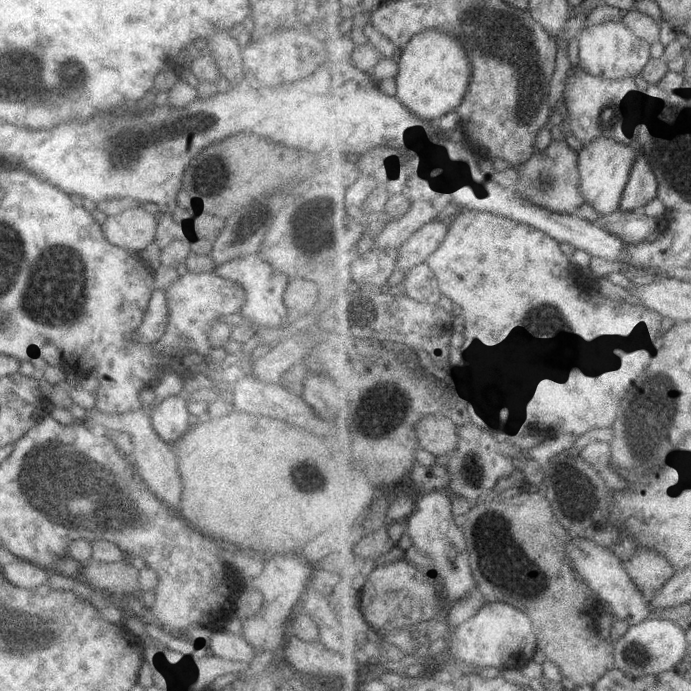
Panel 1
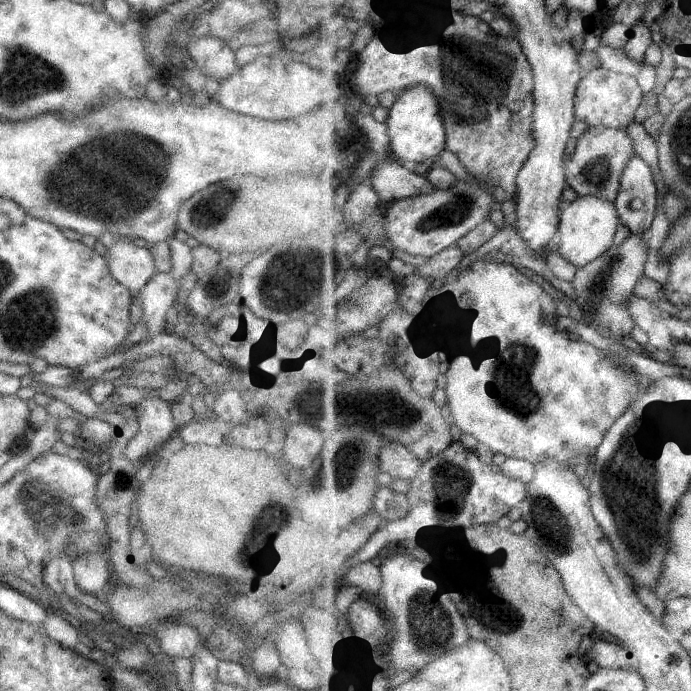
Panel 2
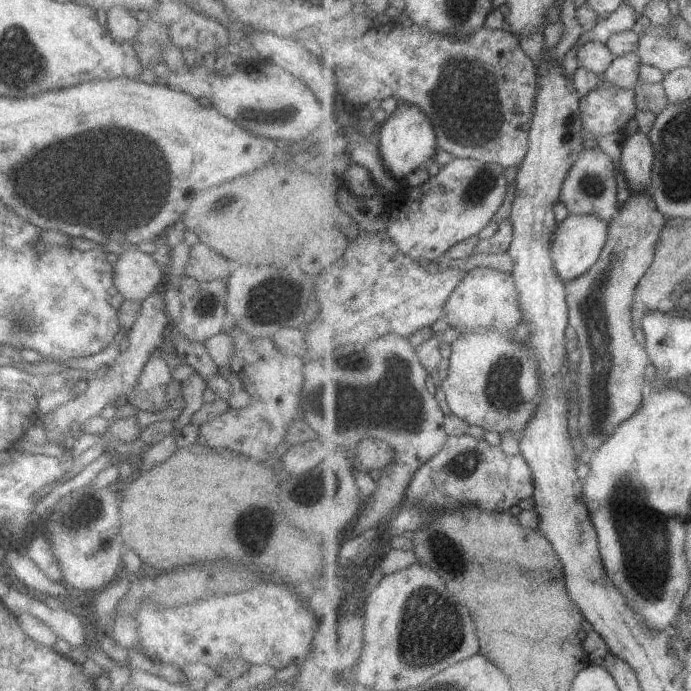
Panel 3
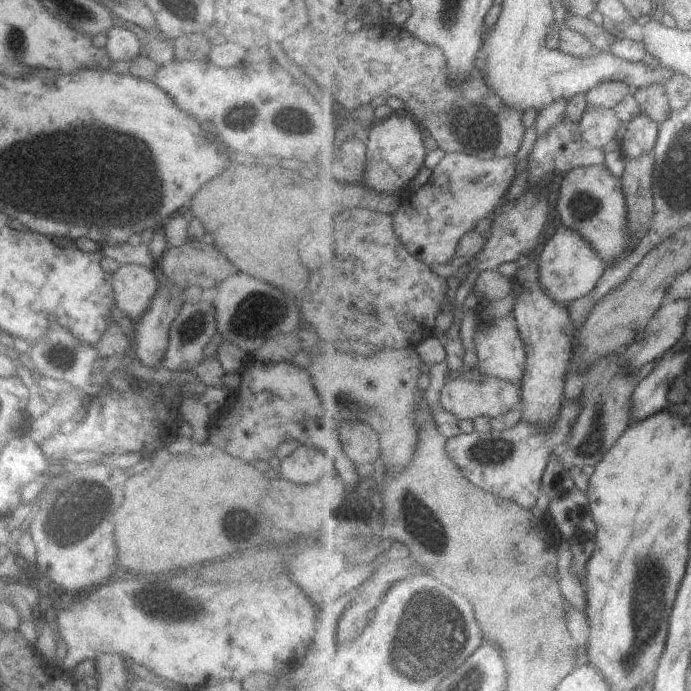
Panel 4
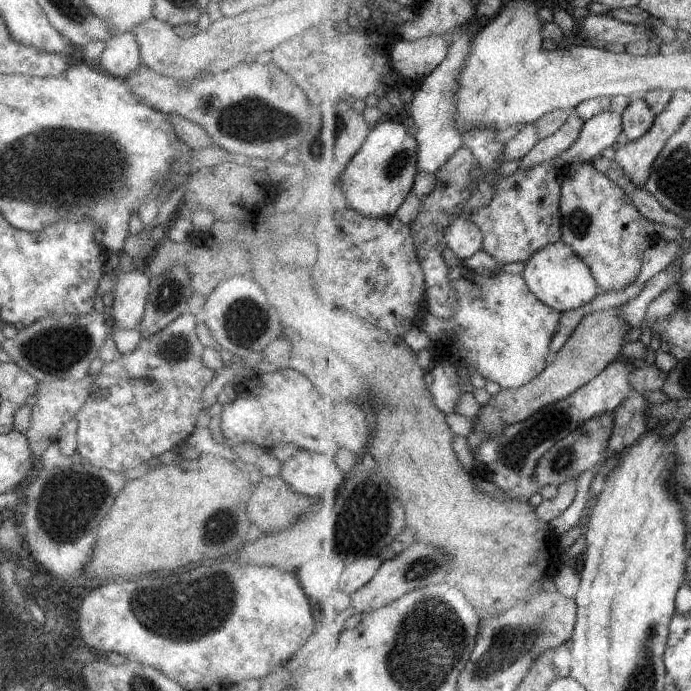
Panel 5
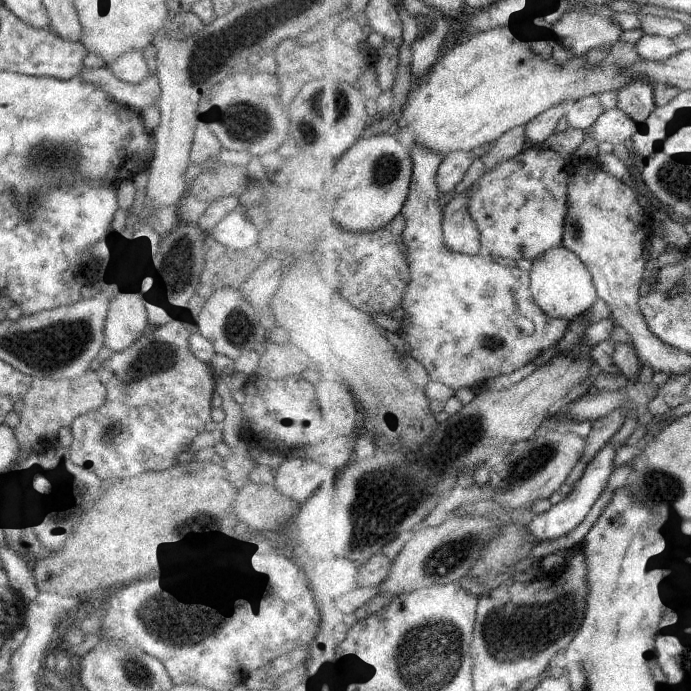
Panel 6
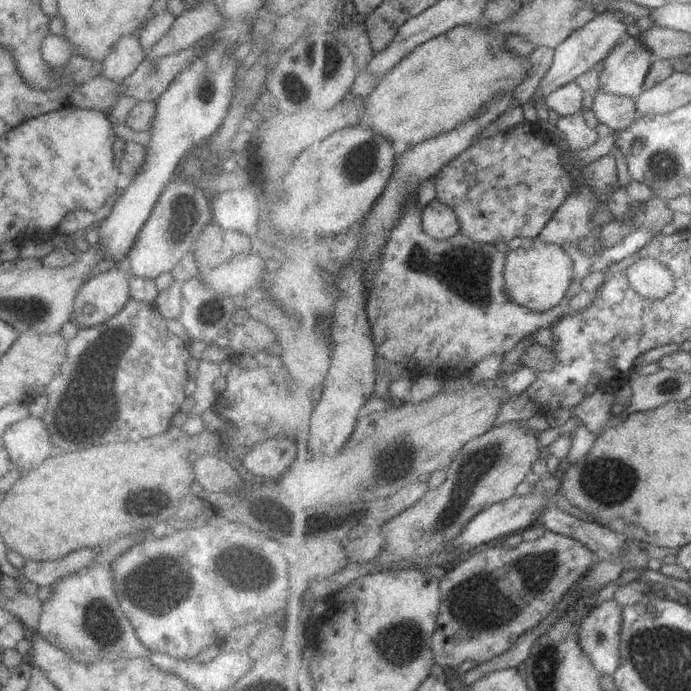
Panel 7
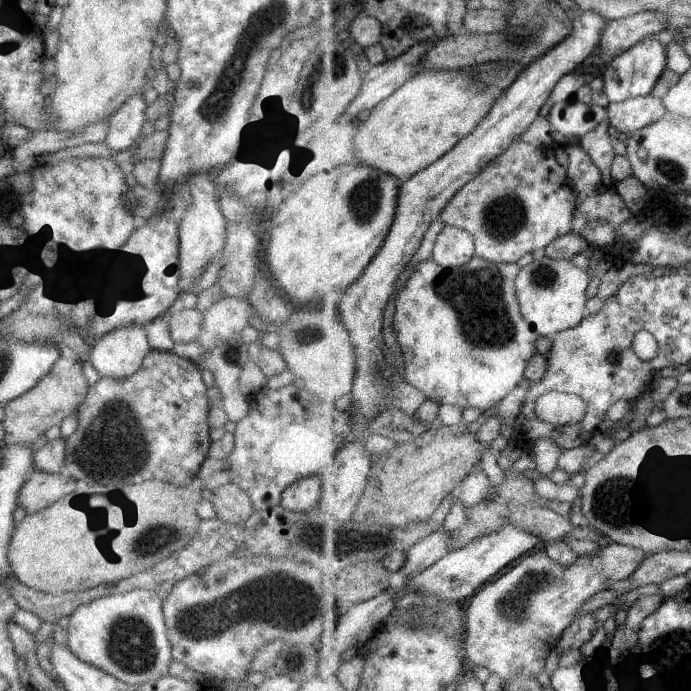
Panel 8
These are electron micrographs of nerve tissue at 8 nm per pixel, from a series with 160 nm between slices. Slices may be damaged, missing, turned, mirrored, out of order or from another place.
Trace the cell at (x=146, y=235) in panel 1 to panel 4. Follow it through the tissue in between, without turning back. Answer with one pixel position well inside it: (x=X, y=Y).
(x=133, y=287)

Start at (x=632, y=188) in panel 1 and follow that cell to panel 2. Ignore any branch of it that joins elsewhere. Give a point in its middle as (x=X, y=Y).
(x=637, y=206)

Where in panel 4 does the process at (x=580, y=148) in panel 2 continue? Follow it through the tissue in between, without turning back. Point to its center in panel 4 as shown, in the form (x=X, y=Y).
(x=592, y=200)

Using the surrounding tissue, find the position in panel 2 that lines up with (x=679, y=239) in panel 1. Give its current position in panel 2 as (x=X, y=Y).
(x=668, y=281)

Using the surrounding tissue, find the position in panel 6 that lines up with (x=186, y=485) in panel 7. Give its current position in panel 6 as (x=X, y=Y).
(x=214, y=515)

